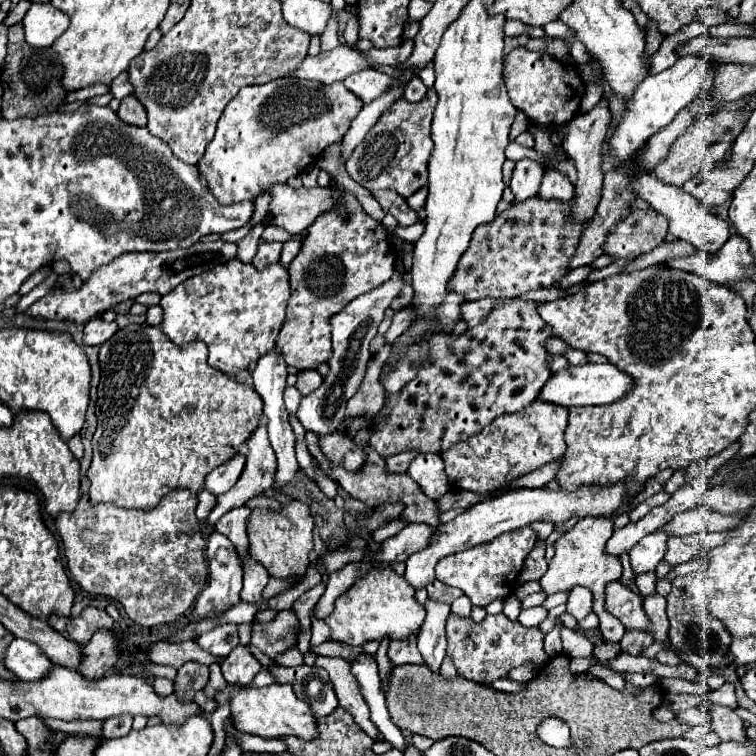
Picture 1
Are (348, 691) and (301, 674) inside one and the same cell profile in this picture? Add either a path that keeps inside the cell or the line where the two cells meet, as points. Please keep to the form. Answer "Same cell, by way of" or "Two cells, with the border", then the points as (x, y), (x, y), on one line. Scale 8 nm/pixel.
Two cells, with the border (316, 665), (328, 672), (333, 690), (338, 698), (339, 706)

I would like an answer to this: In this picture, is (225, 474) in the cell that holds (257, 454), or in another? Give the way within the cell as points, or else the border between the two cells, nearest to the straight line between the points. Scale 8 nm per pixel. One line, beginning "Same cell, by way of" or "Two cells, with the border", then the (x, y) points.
Two cells, with the border (217, 498), (230, 491), (240, 478), (247, 457), (245, 444)

